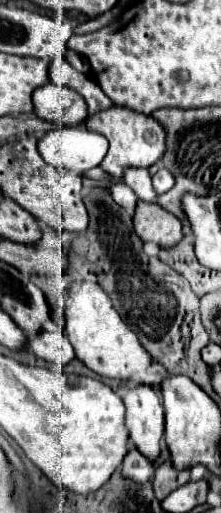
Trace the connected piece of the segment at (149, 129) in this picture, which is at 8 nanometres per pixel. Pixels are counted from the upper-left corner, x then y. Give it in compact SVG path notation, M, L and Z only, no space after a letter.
M113 103L109 109L103 109L99 113L91 113L85 119L85 127L89 131L101 133L109 141L109 151L101 163L101 167L115 177L115 181L123 181L123 169L125 167L151 167L157 163L165 151L165 131L163 127L151 119L149 115L143 115L139 111L133 111L129 107Z

